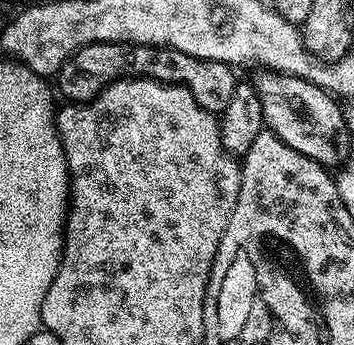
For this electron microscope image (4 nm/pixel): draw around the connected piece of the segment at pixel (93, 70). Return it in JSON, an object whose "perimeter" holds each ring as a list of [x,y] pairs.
{"perimeter":[[[96,42],[90,46],[84,46],[83,49],[77,50],[72,54],[70,58],[63,65],[61,65],[60,70],[57,71],[55,75],[55,81],[57,81],[56,89],[59,91],[61,89],[61,94],[70,103],[74,102],[91,102],[98,94],[103,93],[107,87],[113,82],[119,81],[120,78],[132,78],[134,76],[139,78],[153,78],[156,82],[166,82],[167,84],[175,84],[176,86],[185,86],[191,92],[191,96],[195,96],[195,100],[199,104],[199,108],[203,108],[207,112],[211,112],[215,115],[220,115],[227,108],[228,102],[231,100],[231,92],[235,92],[237,83],[239,81],[238,75],[235,76],[234,67],[228,66],[226,62],[212,62],[211,60],[203,60],[202,58],[196,58],[195,56],[187,56],[187,52],[179,52],[178,50],[169,50],[165,46],[134,46],[131,42]]]}

